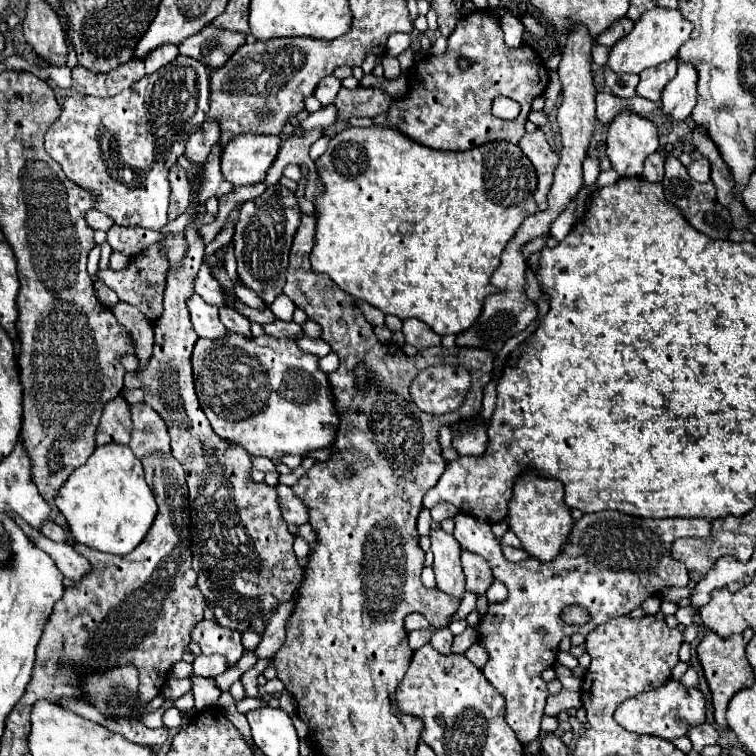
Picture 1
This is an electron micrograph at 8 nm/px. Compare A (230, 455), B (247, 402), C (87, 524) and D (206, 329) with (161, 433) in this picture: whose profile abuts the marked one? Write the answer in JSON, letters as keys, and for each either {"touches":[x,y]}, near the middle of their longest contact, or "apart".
{"A":{"touches":[164,422]},"B":"apart","C":{"touches":[133,452]},"D":"apart"}

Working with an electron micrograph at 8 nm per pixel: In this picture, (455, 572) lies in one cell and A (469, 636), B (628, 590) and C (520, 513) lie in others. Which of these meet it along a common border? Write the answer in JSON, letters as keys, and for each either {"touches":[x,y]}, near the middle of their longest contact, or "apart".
{"A":"apart","B":{"touches":[456,540]},"C":"apart"}

